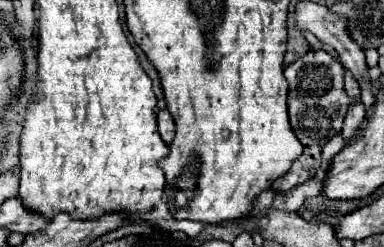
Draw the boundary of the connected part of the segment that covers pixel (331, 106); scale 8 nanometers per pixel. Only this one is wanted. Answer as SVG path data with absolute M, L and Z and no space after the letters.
M308 51L304 57L294 61L284 69L284 77L288 81L288 115L294 135L304 145L304 153L292 163L290 171L278 177L272 183L272 191L286 193L308 179L312 179L320 167L320 151L322 145L340 133L344 115L350 107L350 97L344 91L344 73L346 69L338 59L334 59L326 51Z

